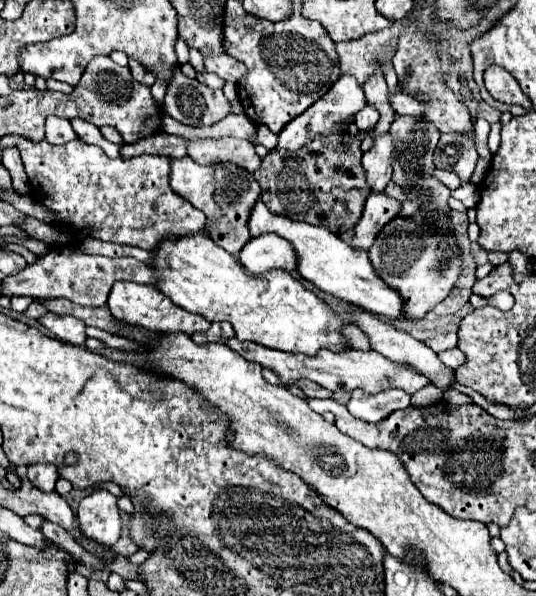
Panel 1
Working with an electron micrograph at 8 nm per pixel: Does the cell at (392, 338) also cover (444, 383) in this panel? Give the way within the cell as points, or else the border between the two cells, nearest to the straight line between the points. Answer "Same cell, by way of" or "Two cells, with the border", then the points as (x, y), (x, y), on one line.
Same cell, by way of (423, 355)

